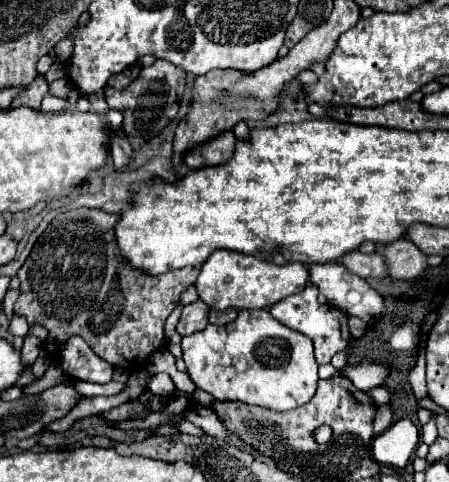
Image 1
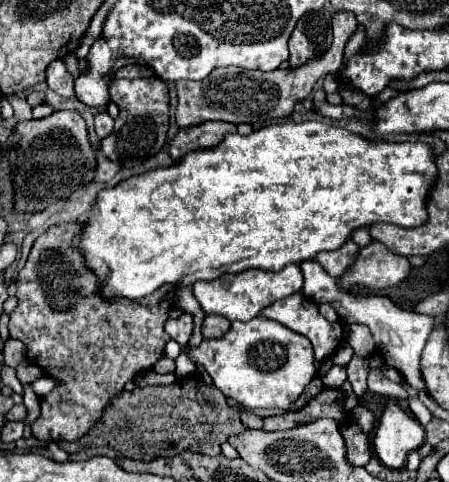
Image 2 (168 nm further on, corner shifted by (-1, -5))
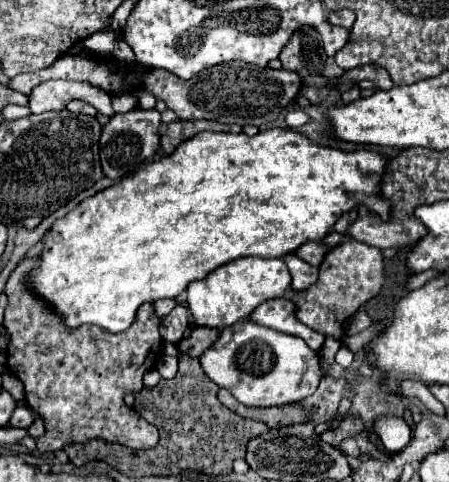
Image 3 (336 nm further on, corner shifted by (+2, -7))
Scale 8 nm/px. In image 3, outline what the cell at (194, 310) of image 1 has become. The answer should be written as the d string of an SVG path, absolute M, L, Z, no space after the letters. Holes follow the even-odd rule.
M176 305L166 317L160 319L160 335L162 341L178 343L188 329L188 313L184 305Z

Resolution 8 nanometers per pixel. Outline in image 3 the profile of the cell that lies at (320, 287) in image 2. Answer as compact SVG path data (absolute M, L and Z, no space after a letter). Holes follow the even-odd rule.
M286 255L284 263L292 275L292 289L302 291L302 289L308 289L312 283L316 283L316 279L318 279L316 267L308 265L306 261L298 259L296 255Z

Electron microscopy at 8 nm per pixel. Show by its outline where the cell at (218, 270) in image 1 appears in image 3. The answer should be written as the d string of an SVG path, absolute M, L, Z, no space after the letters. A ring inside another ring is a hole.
M234 259L234 263L218 267L218 271L190 283L188 307L192 311L194 327L228 327L246 319L262 301L284 297L290 289L290 271L282 259Z

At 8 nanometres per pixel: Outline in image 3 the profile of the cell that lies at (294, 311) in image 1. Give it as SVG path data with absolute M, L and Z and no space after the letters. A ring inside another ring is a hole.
M278 297L278 299L268 299L264 303L258 305L258 309L252 311L250 321L252 323L260 323L262 327L270 327L274 331L286 333L286 335L296 335L300 339L304 339L308 343L310 349L318 351L324 343L324 335L306 327L304 323L300 323L294 315L296 307L290 299L286 297Z

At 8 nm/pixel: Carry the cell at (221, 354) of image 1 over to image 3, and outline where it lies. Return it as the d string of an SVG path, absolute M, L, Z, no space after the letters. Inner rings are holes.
M250 319L224 327L200 357L204 373L248 407L288 405L310 397L322 379L320 357L302 339L260 327Z

